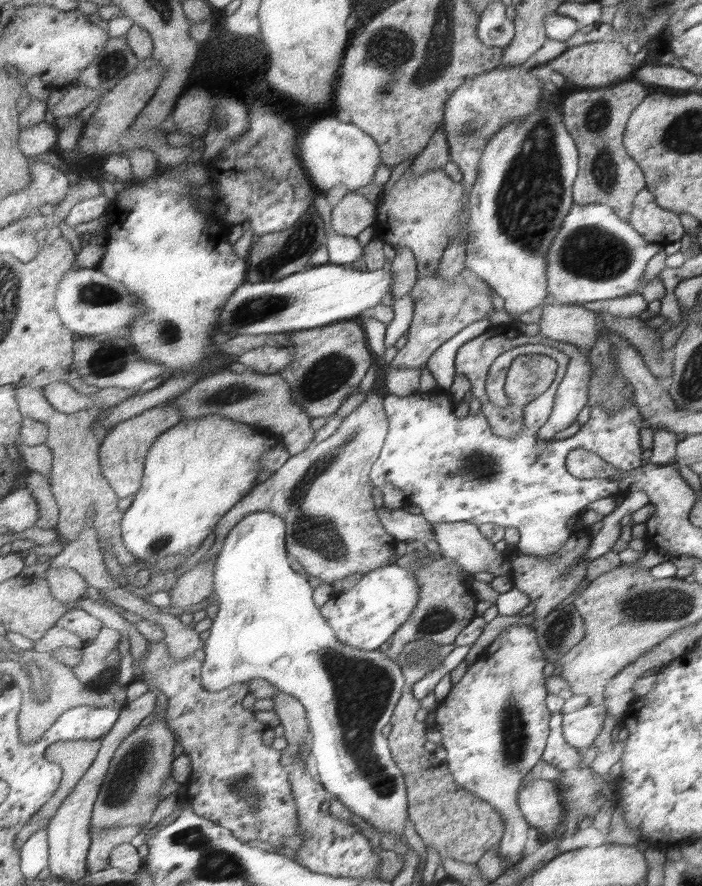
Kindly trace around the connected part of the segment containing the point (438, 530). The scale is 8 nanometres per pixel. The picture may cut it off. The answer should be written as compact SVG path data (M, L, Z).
M439 522L435 526L435 540L441 544L441 554L457 560L465 572L477 574L477 572L491 572L495 578L499 576L509 576L511 578L511 556L505 556L495 550L493 542L481 532L479 524L469 524L469 522Z

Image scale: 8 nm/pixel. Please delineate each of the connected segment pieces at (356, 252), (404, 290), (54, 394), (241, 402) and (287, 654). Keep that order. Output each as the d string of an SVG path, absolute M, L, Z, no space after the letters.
M321 192L317 198L315 198L315 204L313 204L323 216L325 220L329 222L329 240L327 240L327 246L329 246L329 252L331 252L331 264L339 264L339 266L349 266L353 262L357 262L359 258L365 256L365 246L357 240L357 238L351 238L351 236L343 236L343 234L337 234L333 230L333 210L329 200L325 198L325 194Z
M401 246L395 250L395 260L389 264L395 274L399 276L397 280L397 286L393 290L393 296L395 298L403 298L407 294L411 294L417 286L417 268L419 268L419 260L417 260L417 254L413 252L413 248L409 246Z
M67 380L45 386L45 394L47 394L49 402L59 412L65 412L65 414L77 414L77 412L89 410L89 406L93 406L93 400L89 396L81 394L75 386L69 386Z
M231 370L209 374L201 378L197 384L193 384L187 392L183 392L179 398L169 402L171 406L179 406L183 412L183 420L199 420L205 416L225 416L231 420L239 420L241 424L253 424L261 426L265 430L271 430L283 442L289 446L289 454L297 456L311 448L317 432L311 428L309 412L293 400L293 386L289 386L279 374L259 374L259 372L247 372L237 374Z
M255 512L251 516L247 516L245 520L241 520L241 524L237 524L237 528L229 534L229 538L225 540L225 546L221 550L221 554L217 556L217 562L215 562L215 596L217 596L217 602L219 602L219 614L217 618L213 620L213 626L211 626L211 636L205 640L207 642L207 660L205 660L205 666L203 666L203 684L207 690L227 690L229 686L233 684L247 684L255 678L265 678L269 680L271 684L275 684L279 690L287 692L287 694L293 694L297 696L305 706L307 706L307 712L309 712L309 724L311 724L311 734L315 738L313 742L313 748L311 748L311 754L313 754L313 766L315 766L315 772L317 772L317 778L323 782L323 788L337 796L355 816L361 816L365 822L373 824L381 830L395 830L401 840L405 842L403 838L403 832L405 832L405 824L411 816L411 802L409 802L409 784L407 784L407 778L405 778L405 772L399 768L395 756L393 756L393 746L389 742L389 734L385 734L385 728L393 722L393 716L397 712L397 706L401 704L401 698L405 696L405 690L409 688L407 686L407 676L401 668L401 664L397 660L393 660L387 652L369 652L369 650L359 650L359 648L351 648L347 644L343 644L333 626L325 620L321 608L315 604L313 600L313 586L309 582L309 576L303 576L301 572L297 572L291 564L291 556L289 556L289 544L287 544L287 536L289 536L289 524L285 522L283 516L279 514L273 514L273 512Z

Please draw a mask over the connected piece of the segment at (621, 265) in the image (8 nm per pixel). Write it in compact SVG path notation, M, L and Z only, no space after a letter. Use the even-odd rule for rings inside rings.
M577 204L573 206L573 210L569 212L569 216L565 218L565 224L557 236L557 240L553 242L549 254L547 254L547 262L549 262L549 296L563 306L587 306L593 302L603 302L603 300L615 300L615 298L623 298L629 294L635 294L639 290L639 286L643 284L643 276L649 268L649 262L653 260L653 256L657 252L663 252L663 244L655 244L649 242L641 232L637 232L637 228L633 228L633 224L629 220L623 220L615 208L611 208L609 204Z

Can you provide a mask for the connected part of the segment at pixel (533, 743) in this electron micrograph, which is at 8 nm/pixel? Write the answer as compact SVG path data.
M537 624L509 626L469 668L467 676L451 688L443 706L435 710L435 728L443 732L447 766L461 788L489 802L505 818L507 832L501 856L513 866L525 856L529 820L521 808L525 778L543 762L551 734L549 684L543 674L549 658L541 648Z

